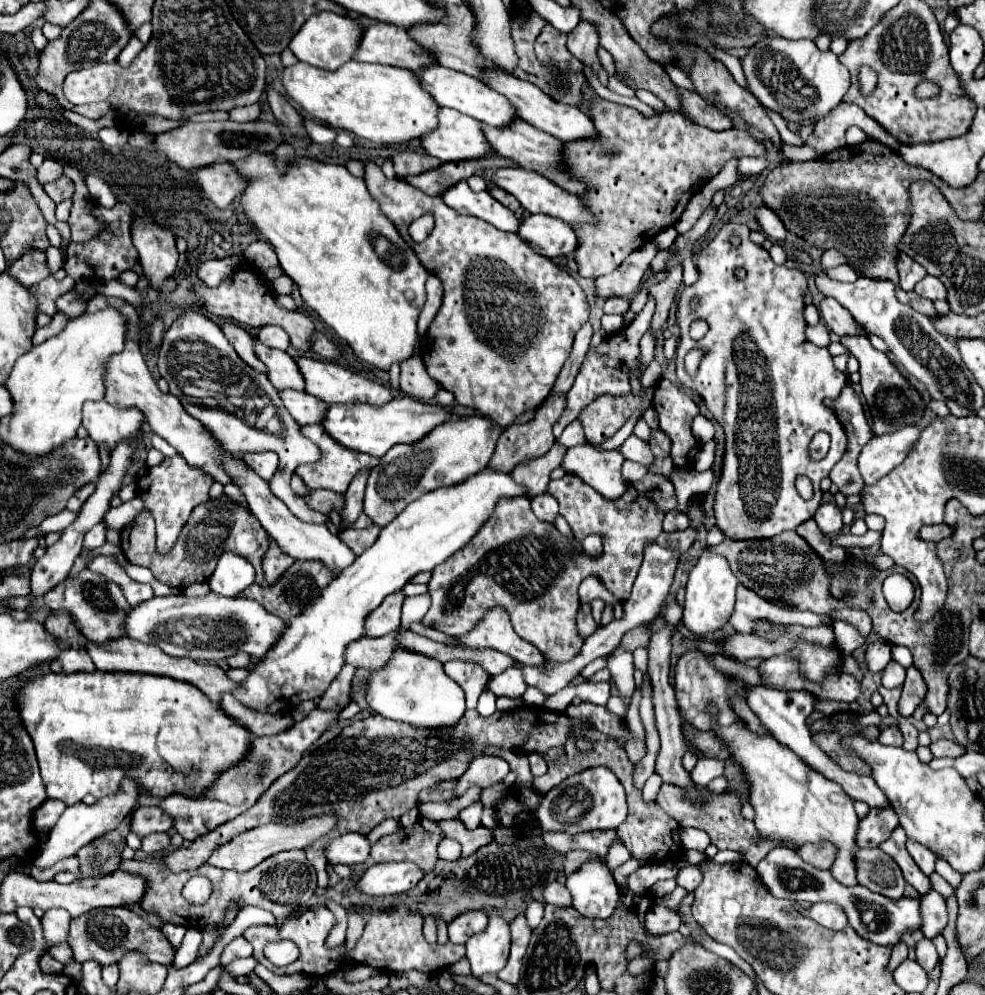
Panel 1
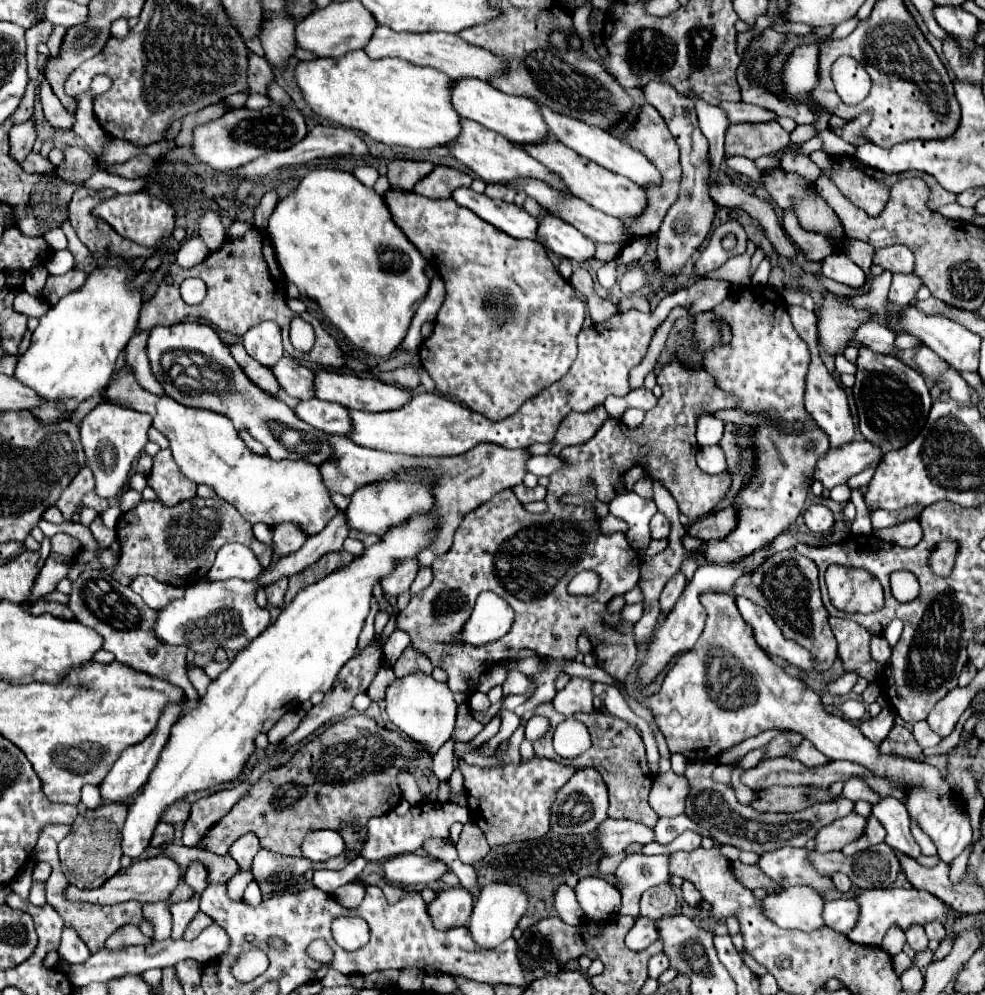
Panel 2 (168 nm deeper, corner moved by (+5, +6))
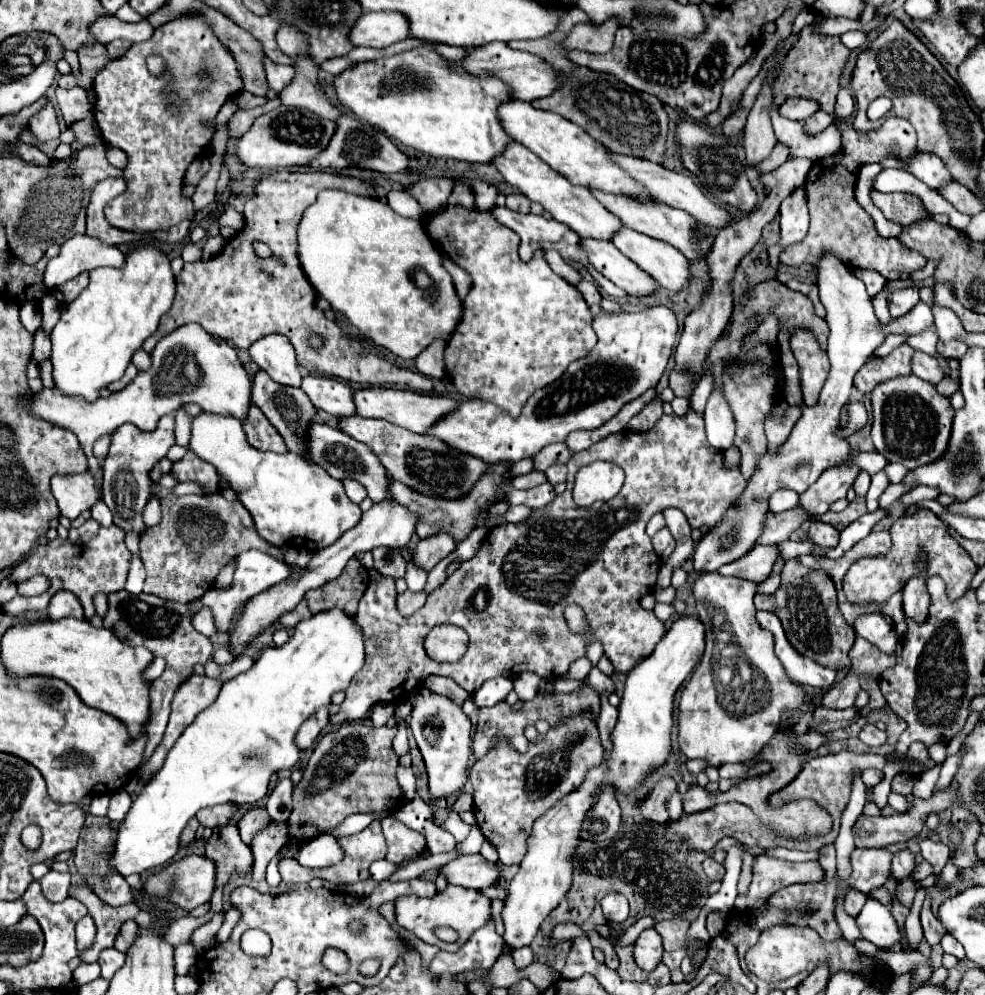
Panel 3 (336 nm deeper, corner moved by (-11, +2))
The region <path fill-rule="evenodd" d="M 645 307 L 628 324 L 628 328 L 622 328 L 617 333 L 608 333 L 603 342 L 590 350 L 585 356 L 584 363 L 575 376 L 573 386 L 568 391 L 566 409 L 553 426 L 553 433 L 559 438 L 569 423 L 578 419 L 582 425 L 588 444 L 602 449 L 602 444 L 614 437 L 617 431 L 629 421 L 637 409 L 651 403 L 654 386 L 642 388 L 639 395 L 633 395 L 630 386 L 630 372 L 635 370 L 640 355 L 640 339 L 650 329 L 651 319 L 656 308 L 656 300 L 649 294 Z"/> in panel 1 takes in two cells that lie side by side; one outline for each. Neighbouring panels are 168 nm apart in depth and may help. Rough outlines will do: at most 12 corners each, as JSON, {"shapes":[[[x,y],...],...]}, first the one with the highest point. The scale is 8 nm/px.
{"shapes":[[[656,300],[590,350],[553,426],[559,438],[601,396],[631,392]],[[605,394],[578,417],[588,444],[602,449],[637,409],[652,402],[639,395]]]}

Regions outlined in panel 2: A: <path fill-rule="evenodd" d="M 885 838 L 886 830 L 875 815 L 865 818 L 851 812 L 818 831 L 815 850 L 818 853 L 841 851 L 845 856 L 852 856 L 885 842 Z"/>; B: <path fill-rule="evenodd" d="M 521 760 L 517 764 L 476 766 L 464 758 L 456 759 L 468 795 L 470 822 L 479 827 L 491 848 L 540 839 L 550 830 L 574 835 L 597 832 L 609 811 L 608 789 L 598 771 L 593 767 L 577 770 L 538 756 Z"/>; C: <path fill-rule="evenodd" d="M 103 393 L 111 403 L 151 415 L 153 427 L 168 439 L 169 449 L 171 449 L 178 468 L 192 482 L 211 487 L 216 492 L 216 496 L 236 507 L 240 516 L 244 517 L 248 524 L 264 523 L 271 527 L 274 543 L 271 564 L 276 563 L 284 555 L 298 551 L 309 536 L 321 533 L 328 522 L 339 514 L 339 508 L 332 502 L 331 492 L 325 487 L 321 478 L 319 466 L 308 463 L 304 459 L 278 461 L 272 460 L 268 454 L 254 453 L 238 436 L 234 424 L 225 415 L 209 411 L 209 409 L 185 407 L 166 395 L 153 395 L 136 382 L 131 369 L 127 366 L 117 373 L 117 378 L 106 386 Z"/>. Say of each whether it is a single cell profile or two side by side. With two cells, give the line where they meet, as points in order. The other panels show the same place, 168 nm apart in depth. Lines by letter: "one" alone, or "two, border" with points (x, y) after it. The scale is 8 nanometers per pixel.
A: two, border (867, 818), (864, 832), (840, 850)
B: two, border (576, 769), (568, 781), (556, 792), (550, 808), (549, 825), (551, 829)
C: two, border (271, 528), (279, 522), (294, 522), (309, 535)

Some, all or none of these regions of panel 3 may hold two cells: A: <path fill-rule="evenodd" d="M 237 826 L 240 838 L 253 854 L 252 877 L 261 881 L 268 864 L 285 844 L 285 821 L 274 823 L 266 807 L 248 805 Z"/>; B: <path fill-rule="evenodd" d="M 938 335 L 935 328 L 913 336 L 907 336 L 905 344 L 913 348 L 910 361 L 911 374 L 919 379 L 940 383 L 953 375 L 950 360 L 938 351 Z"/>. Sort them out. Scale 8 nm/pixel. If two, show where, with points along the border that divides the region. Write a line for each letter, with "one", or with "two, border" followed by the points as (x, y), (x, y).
A: two, border (273, 823), (264, 828), (249, 845)
B: two, border (913, 350), (917, 348), (932, 356), (944, 371), (945, 377)

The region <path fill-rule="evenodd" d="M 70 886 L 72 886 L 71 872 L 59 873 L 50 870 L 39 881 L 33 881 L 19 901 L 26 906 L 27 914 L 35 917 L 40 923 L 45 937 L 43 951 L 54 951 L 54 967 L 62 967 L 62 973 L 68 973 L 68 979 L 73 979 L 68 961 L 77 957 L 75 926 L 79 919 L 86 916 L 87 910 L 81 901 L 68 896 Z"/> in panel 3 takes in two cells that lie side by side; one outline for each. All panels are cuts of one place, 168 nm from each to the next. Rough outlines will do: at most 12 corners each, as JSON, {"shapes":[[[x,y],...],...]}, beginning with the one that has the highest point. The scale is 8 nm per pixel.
{"shapes":[[[50,870],[39,882],[49,903],[68,898],[71,872]],[[40,882],[19,901],[40,923],[43,951],[73,979],[68,961],[77,957],[75,926],[86,906],[69,896],[44,898]]]}

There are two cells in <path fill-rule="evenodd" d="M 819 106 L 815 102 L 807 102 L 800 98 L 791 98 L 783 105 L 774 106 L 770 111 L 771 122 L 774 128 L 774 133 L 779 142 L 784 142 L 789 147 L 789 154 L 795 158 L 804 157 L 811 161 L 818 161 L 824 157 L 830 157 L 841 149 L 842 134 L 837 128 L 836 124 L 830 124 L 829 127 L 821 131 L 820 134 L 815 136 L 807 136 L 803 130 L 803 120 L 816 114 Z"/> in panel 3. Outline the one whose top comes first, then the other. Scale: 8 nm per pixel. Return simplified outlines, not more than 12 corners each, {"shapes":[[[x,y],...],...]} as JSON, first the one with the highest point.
{"shapes":[[[800,98],[778,106],[778,113],[791,121],[807,119],[819,106]],[[770,117],[777,140],[789,154],[816,162],[841,149],[842,134],[830,124],[807,136],[803,122]]]}

